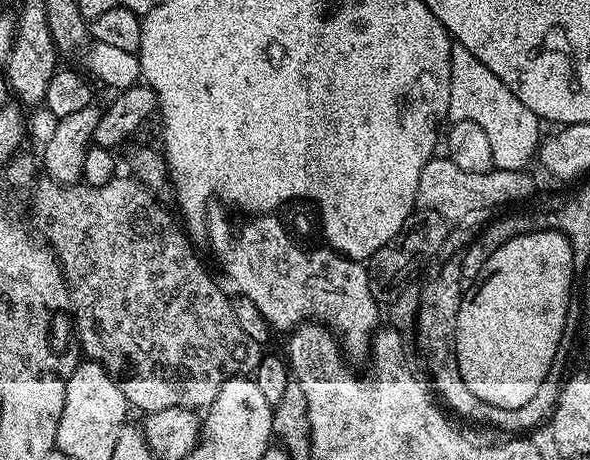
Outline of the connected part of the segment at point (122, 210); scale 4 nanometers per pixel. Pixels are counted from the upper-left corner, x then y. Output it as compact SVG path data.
M116 176L113 180L109 180L109 184L104 186L88 186L86 184L60 184L58 182L53 182L50 180L43 180L43 183L35 190L35 222L33 221L34 229L37 231L38 237L42 241L46 242L50 246L52 252L55 253L56 258L59 259L59 264L63 268L63 275L67 281L67 287L71 293L71 313L73 315L73 334L77 339L78 349L81 351L83 349L82 357L84 359L90 360L92 362L100 362L101 365L105 366L109 373L115 377L115 381L118 382L121 392L125 396L128 407L134 408L135 406L142 412L147 414L156 414L161 412L165 408L185 408L186 410L198 411L200 408L206 408L210 406L213 400L217 400L217 392L221 392L221 384L225 384L227 378L233 378L236 376L247 376L250 375L256 368L261 357L261 343L257 340L253 340L249 336L245 336L245 331L242 330L241 324L237 324L237 316L233 316L233 308L231 307L231 298L229 294L226 294L213 279L207 275L207 270L203 266L199 266L199 258L195 255L195 250L191 245L193 245L192 239L188 237L182 229L179 230L175 227L175 222L171 218L167 218L167 214L163 211L164 203L160 199L156 198L152 194L148 186L142 186L142 184L135 178L130 176Z

